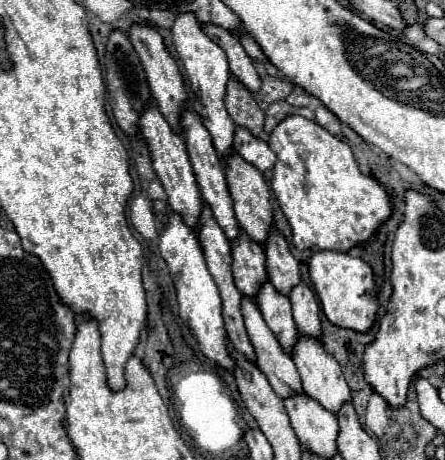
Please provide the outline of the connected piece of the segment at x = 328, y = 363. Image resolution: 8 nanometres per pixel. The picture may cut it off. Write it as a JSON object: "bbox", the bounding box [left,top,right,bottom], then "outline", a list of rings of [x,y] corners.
{"bbox":[291,335,351,413],"outline":[[[299,335],[295,341],[295,347],[291,351],[291,357],[299,369],[299,375],[303,381],[303,391],[309,397],[317,399],[327,411],[337,413],[343,403],[351,401],[351,391],[349,391],[349,385],[343,377],[343,371],[341,371],[337,359],[325,351],[325,347],[321,345],[319,339],[315,339],[311,335]]]}

